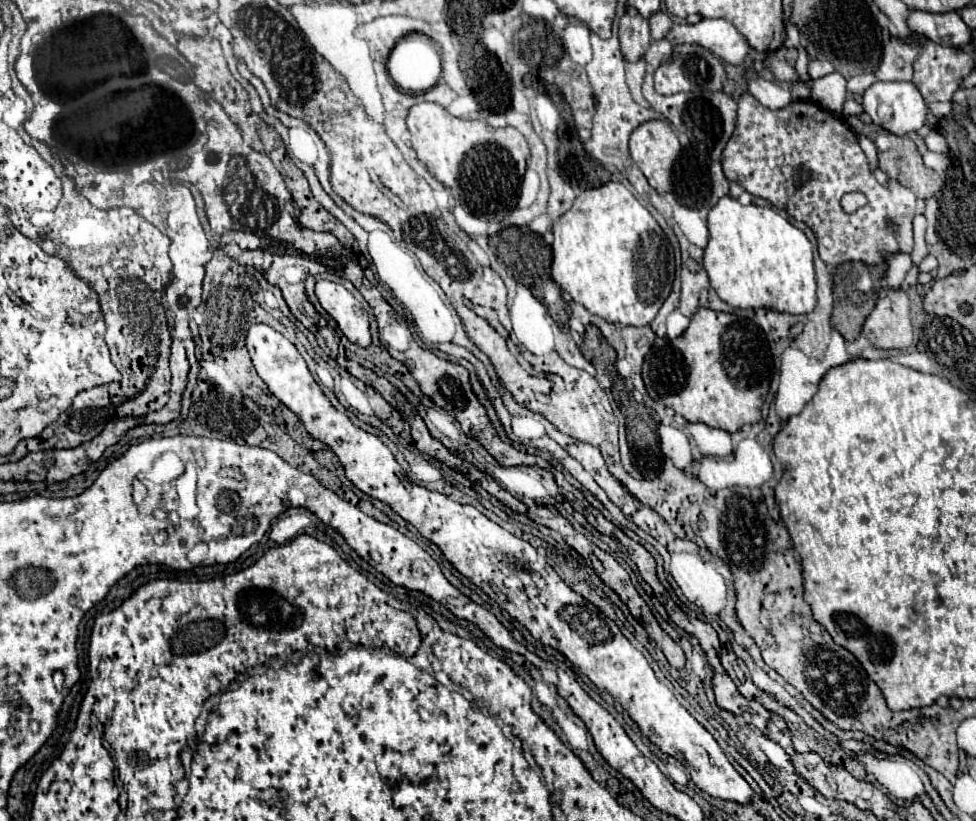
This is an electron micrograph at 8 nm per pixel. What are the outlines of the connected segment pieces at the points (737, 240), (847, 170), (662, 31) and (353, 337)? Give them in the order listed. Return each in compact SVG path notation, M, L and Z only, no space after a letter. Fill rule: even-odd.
M722 198L708 214L710 242L704 250L704 268L710 286L732 308L768 308L784 314L810 314L816 308L816 274L812 244L802 230L792 226L776 210L742 206L734 198Z
M742 94L738 100L736 130L722 152L722 168L728 180L738 182L752 196L768 200L776 208L786 210L792 218L810 226L818 240L818 252L824 264L838 266L846 260L854 260L876 266L882 262L880 252L912 252L912 218L916 210L916 196L896 180L890 180L888 186L880 186L868 168L866 154L858 146L856 134L840 116L822 110L816 102L792 102L788 108L772 112L752 94ZM848 192L862 192L868 198L868 204L852 214L846 214L840 200Z
M664 12L654 14L648 22L650 22L650 30L652 30L654 40L662 40L668 34L668 30L672 28L672 18L668 14L664 14Z
M318 280L314 292L316 292L322 308L336 320L338 328L350 342L354 342L358 346L370 344L368 314L362 308L362 304L342 284Z

